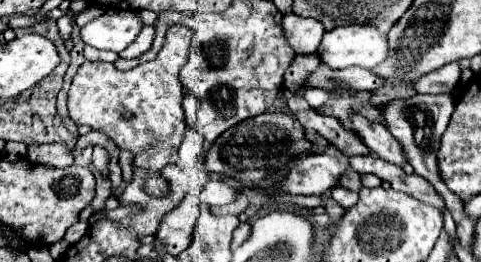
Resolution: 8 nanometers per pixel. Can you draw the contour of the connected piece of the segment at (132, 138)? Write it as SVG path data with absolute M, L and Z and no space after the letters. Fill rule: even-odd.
M173 25L167 31L167 39L157 59L133 67L131 71L119 71L113 63L85 61L73 77L69 115L73 123L103 125L103 133L117 143L119 149L131 149L135 153L135 167L149 169L153 175L147 181L147 191L161 197L167 191L157 171L165 165L177 163L177 149L185 135L185 111L181 107L183 89L177 77L181 65L189 59L189 41L193 33L187 27ZM125 113L133 117L125 119Z

